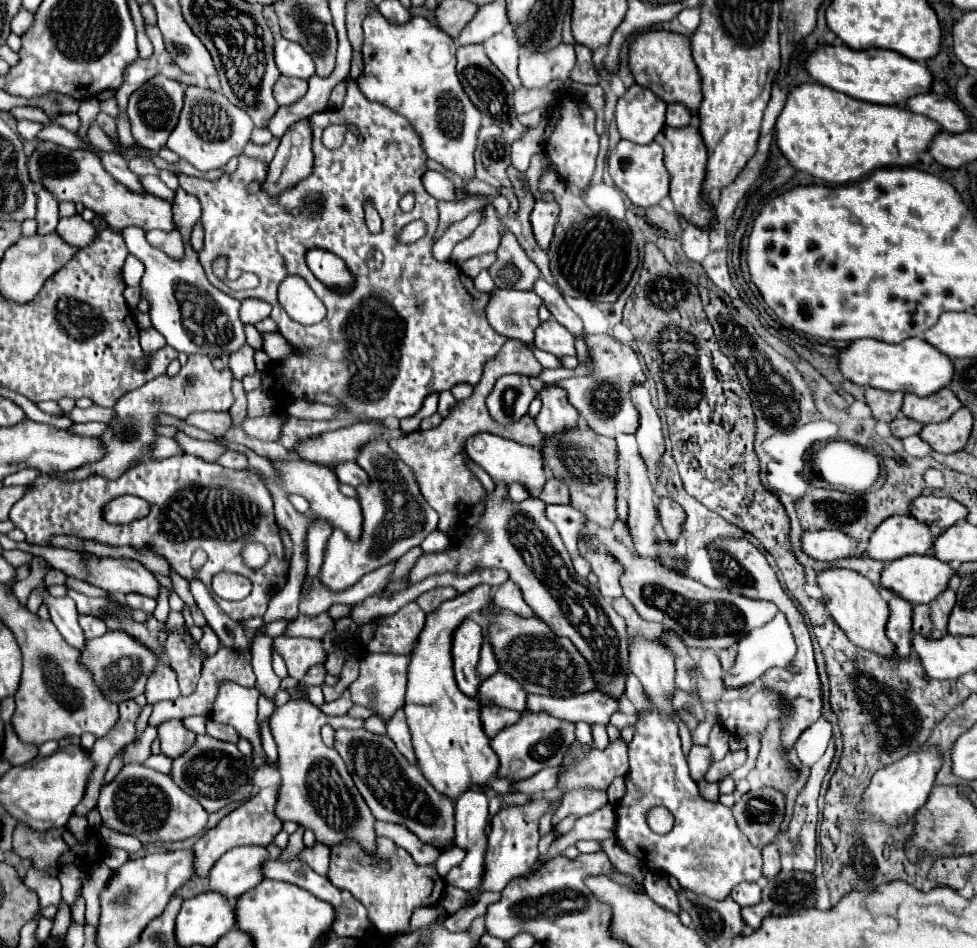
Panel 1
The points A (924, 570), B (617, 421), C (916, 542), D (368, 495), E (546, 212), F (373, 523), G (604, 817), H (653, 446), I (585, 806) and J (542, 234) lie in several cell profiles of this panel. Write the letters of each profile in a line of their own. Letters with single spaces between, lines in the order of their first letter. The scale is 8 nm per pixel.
A
B
C
D F
E J
G
H
I

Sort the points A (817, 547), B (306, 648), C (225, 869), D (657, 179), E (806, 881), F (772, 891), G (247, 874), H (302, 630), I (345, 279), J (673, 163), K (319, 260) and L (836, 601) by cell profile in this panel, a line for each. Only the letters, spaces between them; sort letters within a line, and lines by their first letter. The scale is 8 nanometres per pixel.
A
B
C G
D
E F
H
I K
J
L

